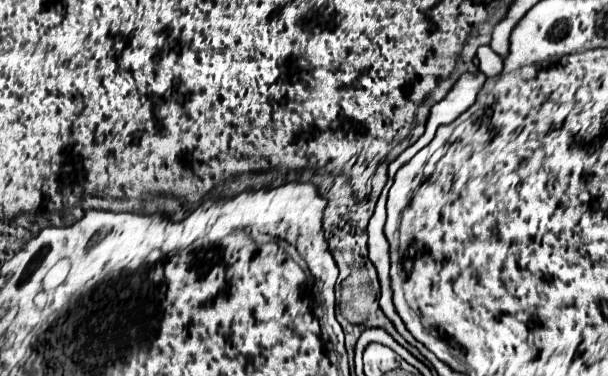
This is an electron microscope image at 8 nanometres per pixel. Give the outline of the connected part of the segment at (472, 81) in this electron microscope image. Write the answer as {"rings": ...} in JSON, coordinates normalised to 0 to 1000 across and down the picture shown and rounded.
{"rings":[[[763,194],[753,221],[747,226],[747,237],[734,253],[734,263],[727,263],[724,274],[714,279],[714,290],[707,290],[707,306],[704,306],[704,338],[697,348],[697,359],[681,380],[674,386],[674,396],[668,396],[664,407],[658,407],[641,439],[638,439],[638,481],[645,487],[648,476],[648,460],[655,455],[658,439],[664,439],[668,428],[674,428],[694,391],[701,391],[714,359],[717,359],[717,343],[724,332],[737,332],[743,327],[757,301],[763,301],[780,269],[783,269],[783,253],[786,242],[793,237],[796,226],[796,194]]]}

